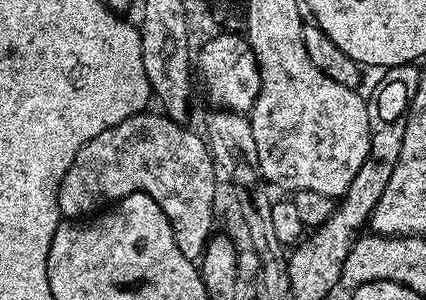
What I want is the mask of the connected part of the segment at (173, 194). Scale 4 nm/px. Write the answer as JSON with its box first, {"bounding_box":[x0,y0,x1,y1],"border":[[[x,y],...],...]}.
{"bounding_box":[55,113,215,261],"border":[[[140,113],[97,133],[73,157],[73,163],[63,174],[55,197],[63,217],[87,217],[116,199],[134,191],[144,191],[171,220],[181,253],[192,261],[202,256],[215,223],[214,162],[207,150],[204,136],[198,130],[186,131],[186,126],[172,123],[162,113]]]}

